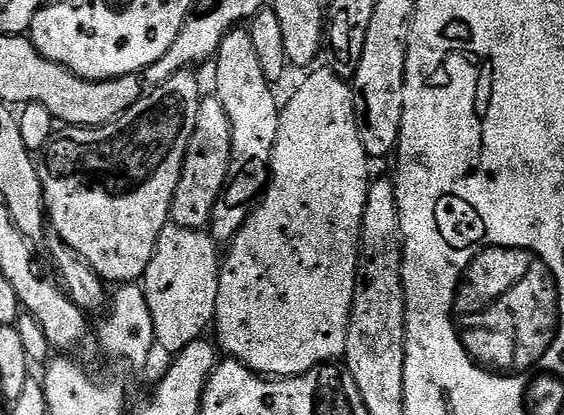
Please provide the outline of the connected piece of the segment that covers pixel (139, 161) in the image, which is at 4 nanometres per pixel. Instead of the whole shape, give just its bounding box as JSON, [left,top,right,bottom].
[38,70,202,285]

